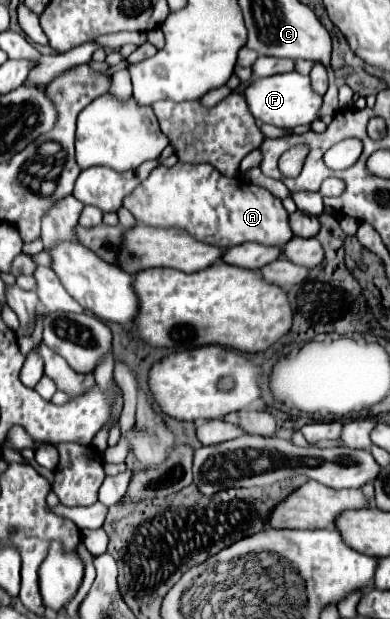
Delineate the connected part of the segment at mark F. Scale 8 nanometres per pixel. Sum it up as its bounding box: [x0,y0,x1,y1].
[243,71,323,129]

